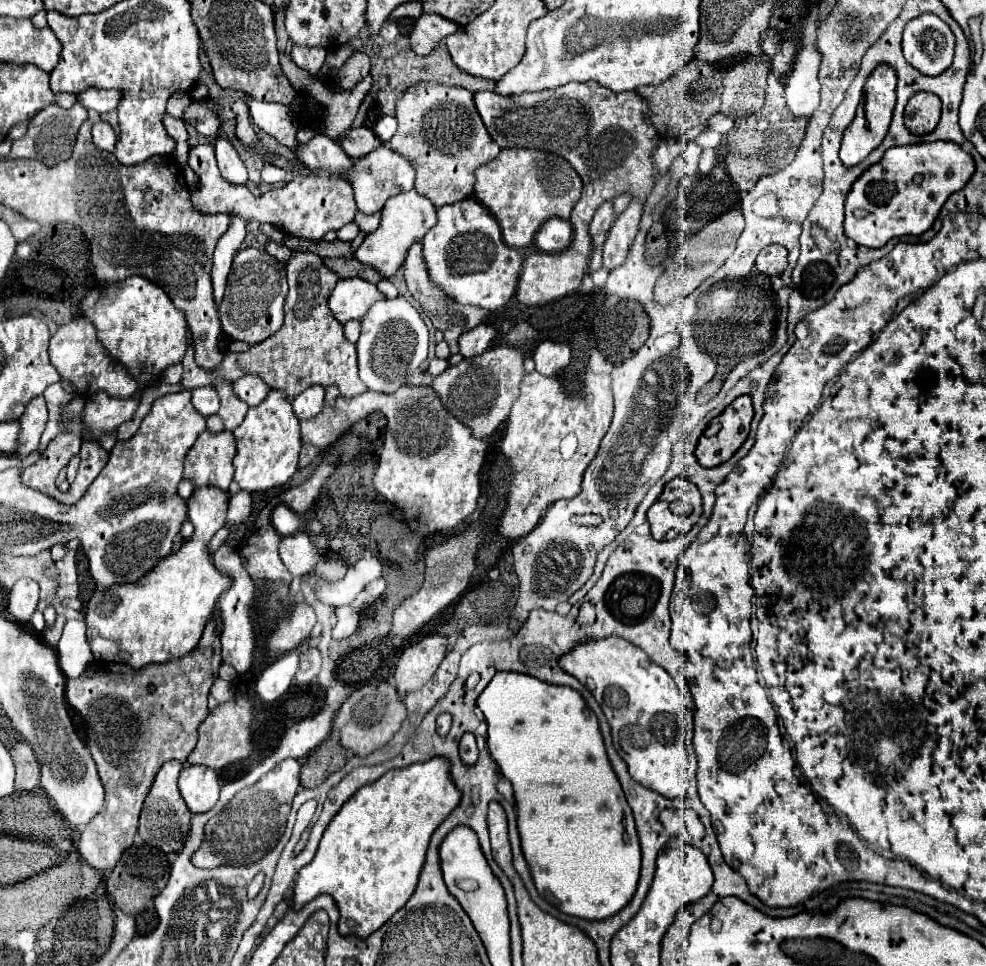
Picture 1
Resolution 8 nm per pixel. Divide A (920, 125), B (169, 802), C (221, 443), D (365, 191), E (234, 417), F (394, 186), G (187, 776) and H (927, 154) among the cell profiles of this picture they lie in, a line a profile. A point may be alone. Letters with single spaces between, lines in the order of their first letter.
A
B
C
D F
E
G
H

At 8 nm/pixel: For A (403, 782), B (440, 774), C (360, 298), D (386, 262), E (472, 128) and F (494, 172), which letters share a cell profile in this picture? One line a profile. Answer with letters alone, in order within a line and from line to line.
A B
C
D
E
F

